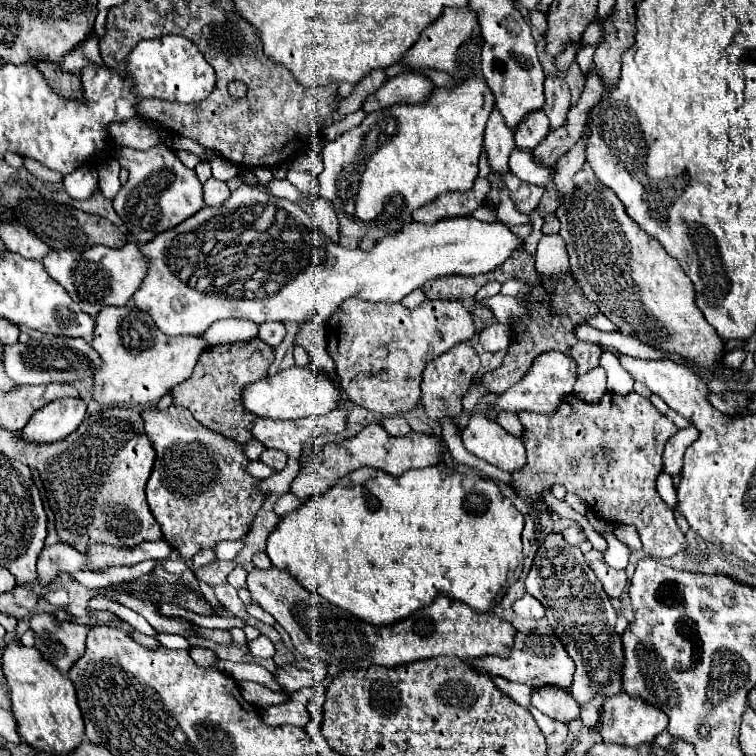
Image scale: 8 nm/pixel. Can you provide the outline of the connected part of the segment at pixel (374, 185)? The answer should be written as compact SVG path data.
M471 76L459 80L453 88L441 86L421 104L397 104L383 110L375 110L365 120L329 142L323 150L325 170L319 176L319 194L333 202L339 218L339 232L347 238L361 240L369 236L381 240L381 236L397 232L403 224L411 222L411 212L439 194L457 188L457 192L471 190L477 178L477 164L483 148L483 130L491 110L495 108L495 96L483 76Z

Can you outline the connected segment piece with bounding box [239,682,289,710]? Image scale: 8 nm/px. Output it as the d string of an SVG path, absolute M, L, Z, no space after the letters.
M241 682L239 688L241 688L243 698L249 704L253 704L257 710L267 708L267 704L283 704L283 702L289 700L289 694L287 692L283 692L283 690L273 692L273 690L267 690L265 686L255 684L255 682Z

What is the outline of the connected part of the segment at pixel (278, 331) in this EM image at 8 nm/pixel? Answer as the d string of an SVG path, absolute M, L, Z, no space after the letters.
M263 322L259 324L259 338L271 346L279 346L285 338L285 326L281 322Z

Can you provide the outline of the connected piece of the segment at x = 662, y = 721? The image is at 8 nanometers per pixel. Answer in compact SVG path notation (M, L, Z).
M619 692L617 696L609 696L605 698L603 704L603 716L601 716L601 736L605 742L613 742L613 744L621 744L621 746L641 746L645 742L653 742L657 734L661 734L667 728L667 714L655 706L651 706L649 702L641 700L641 698L633 698L627 692Z

